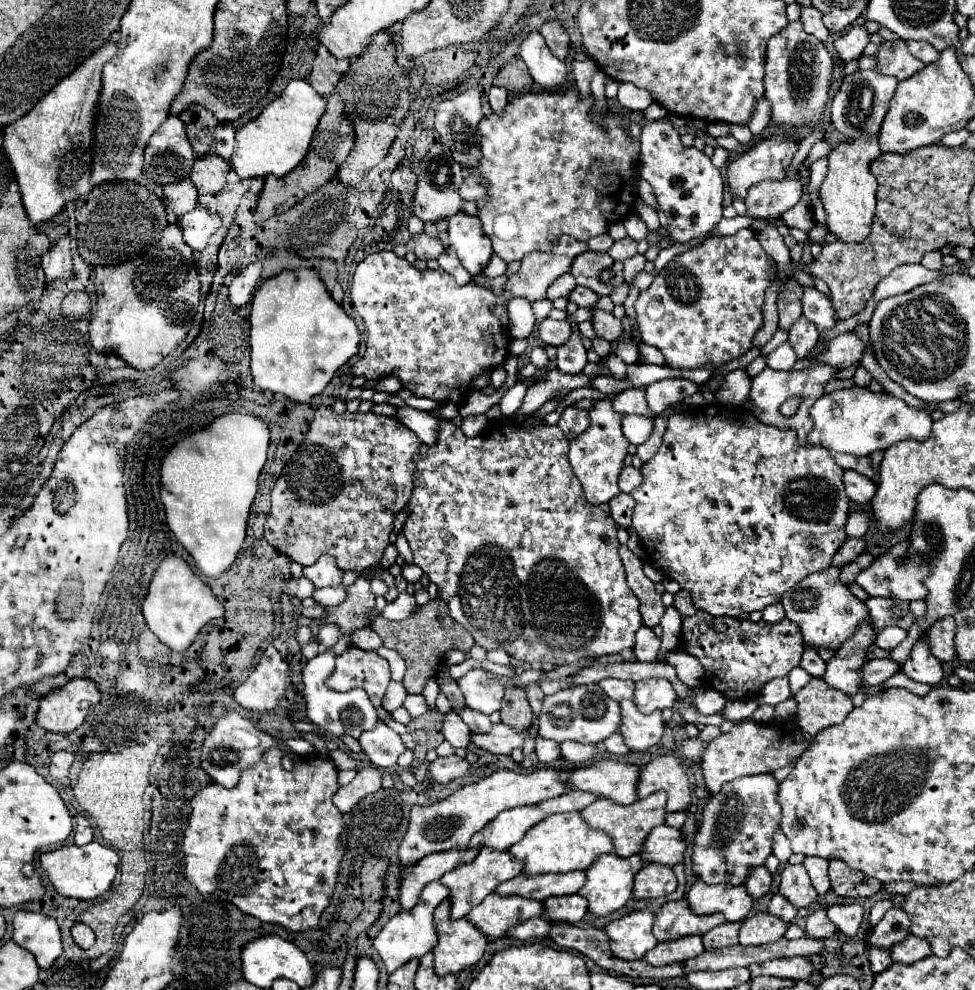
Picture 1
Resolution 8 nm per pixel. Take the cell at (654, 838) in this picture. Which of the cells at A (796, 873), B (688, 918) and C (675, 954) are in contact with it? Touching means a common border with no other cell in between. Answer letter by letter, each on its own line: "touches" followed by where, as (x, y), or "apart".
A: apart
B: apart
C: apart

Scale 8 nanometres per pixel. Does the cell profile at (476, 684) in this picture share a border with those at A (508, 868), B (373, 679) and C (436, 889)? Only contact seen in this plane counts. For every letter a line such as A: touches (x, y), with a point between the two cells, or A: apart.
A: apart
B: apart
C: apart

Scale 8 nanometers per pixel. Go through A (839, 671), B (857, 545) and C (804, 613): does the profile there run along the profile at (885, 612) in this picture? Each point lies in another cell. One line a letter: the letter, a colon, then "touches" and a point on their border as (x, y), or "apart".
A: touches (872, 627)
B: apart
C: touches (867, 611)

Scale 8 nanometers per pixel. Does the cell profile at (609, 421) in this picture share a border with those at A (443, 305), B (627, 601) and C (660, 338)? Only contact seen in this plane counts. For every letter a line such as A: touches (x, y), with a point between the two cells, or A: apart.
A: apart
B: touches (580, 481)
C: apart

